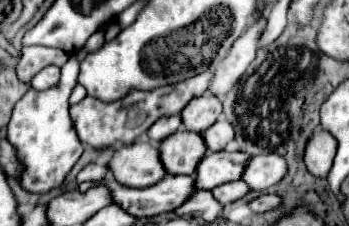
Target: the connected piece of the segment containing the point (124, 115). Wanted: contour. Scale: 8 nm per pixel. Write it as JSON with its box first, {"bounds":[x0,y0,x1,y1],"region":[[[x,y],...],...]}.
{"bounds":[71,71,211,149],"region":[[[205,71],[201,75],[195,75],[191,79],[185,79],[181,83],[175,85],[163,85],[151,91],[129,91],[129,95],[125,95],[119,101],[99,101],[95,97],[85,97],[83,101],[79,101],[77,105],[71,105],[71,119],[73,125],[77,129],[77,135],[81,139],[81,143],[99,149],[99,147],[109,147],[115,143],[133,143],[137,141],[159,117],[167,117],[173,113],[179,113],[185,103],[189,103],[189,99],[205,93],[209,89],[209,81],[211,81],[211,71]]]}

